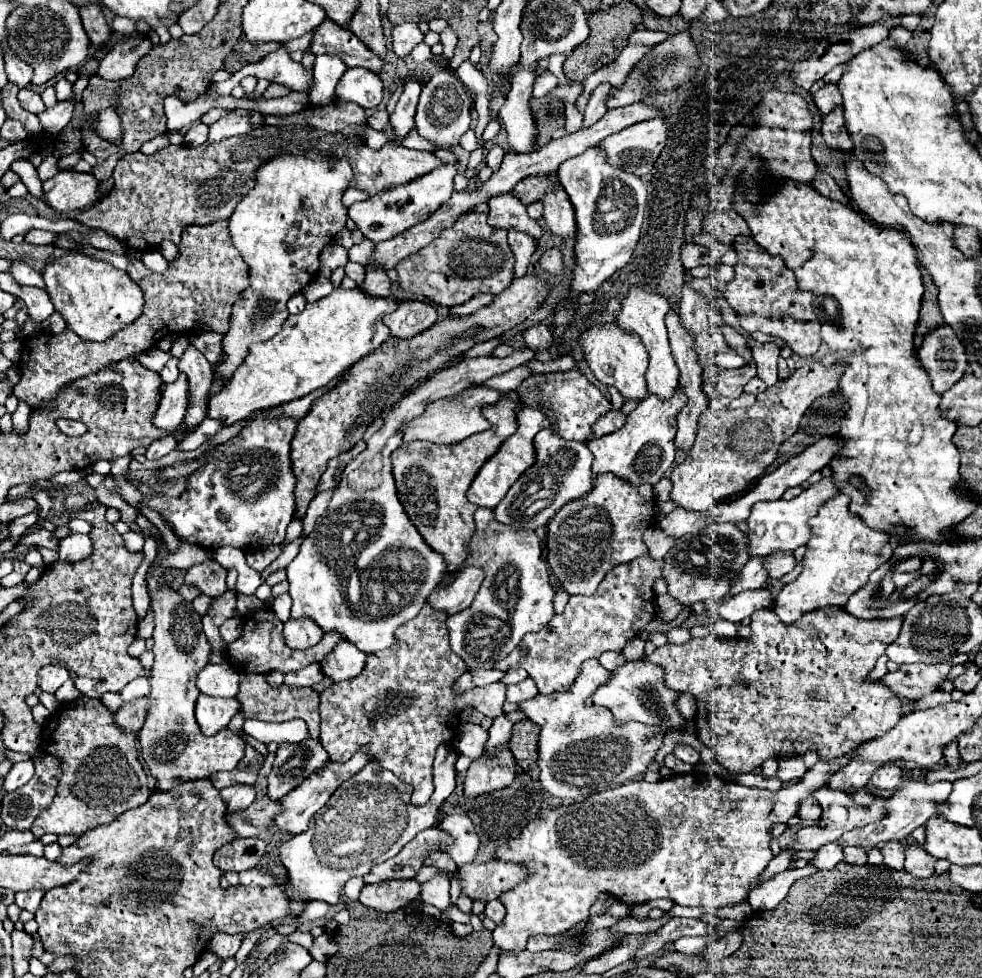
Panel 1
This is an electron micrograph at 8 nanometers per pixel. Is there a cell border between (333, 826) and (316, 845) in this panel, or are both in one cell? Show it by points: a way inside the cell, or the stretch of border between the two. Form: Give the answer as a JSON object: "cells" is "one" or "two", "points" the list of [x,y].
{"cells":"one","points":[[322,837]]}

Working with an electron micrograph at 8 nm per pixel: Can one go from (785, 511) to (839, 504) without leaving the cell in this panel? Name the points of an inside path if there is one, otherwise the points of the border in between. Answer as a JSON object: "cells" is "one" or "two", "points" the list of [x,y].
{"cells":"two","points":[[805,546],[810,538],[808,519],[817,515],[822,503],[827,502],[835,494],[840,493]]}

